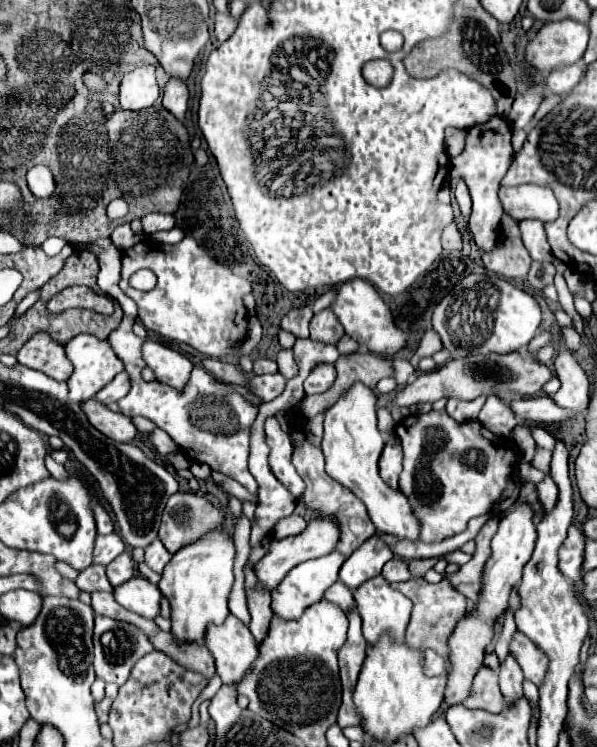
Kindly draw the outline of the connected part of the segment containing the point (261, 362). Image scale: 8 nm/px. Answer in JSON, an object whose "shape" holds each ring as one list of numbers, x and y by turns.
{"shape":[[259,358,253,362,253,374,275,374,277,364,269,358]]}

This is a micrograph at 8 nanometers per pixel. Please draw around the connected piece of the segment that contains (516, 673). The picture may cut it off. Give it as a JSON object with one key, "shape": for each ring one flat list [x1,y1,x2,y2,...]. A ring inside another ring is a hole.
{"shape":[[507,654,507,658,499,664,499,686,501,686,501,692,503,692,507,704,511,704,519,696,523,696,521,684,523,684,523,672,521,672,517,660,513,658,513,654]]}

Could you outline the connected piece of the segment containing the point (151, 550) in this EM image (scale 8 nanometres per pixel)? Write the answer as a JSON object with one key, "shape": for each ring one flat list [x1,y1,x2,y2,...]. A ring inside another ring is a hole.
{"shape":[[153,540,153,544,149,544,149,548,145,548,145,562,151,570,155,572,163,572,165,564,171,560,171,554,167,552,167,548,161,544,161,540]]}

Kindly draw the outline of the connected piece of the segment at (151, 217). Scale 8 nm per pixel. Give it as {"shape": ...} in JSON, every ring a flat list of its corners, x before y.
{"shape":[[147,214,141,218,143,222,143,232,149,236,159,230,171,230,175,226,175,218,171,214]]}

